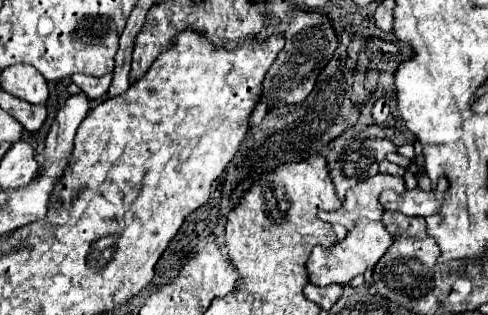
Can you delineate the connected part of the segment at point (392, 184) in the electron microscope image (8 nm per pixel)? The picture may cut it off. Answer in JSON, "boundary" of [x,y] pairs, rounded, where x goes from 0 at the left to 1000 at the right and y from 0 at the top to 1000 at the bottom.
{"boundary":[[[770,552],[754,565],[750,578],[730,584],[709,610],[709,629],[701,641],[701,660],[689,673],[656,673],[652,692],[676,711],[701,711],[709,730],[725,717],[730,692],[754,692],[754,698],[779,698],[783,673],[775,622],[783,603],[807,603],[807,610],[828,610],[828,571],[799,559],[799,552]]]}

